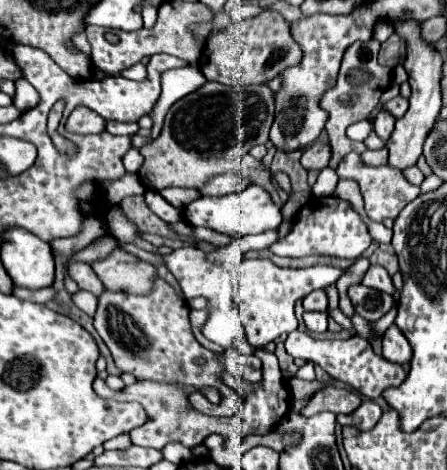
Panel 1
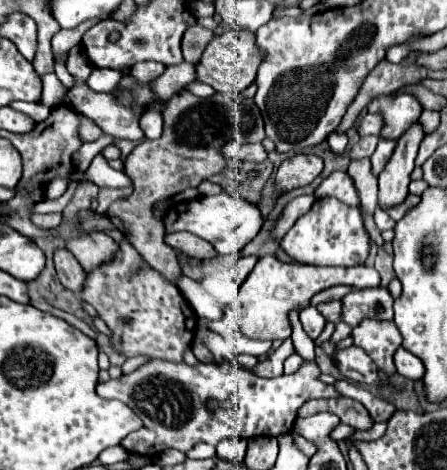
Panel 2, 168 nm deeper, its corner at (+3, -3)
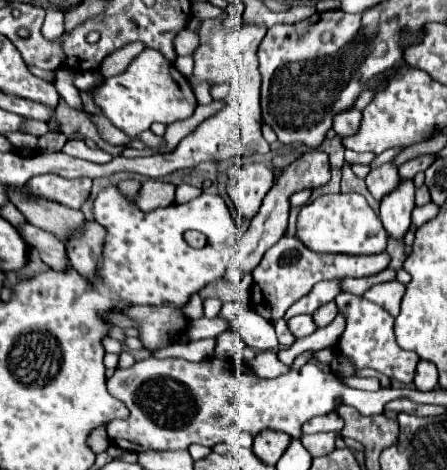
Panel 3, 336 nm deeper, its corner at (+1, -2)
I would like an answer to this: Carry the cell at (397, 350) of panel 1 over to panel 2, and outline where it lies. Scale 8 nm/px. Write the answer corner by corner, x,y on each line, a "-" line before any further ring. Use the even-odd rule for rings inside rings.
399,348
395,352
395,366
397,366
397,372
409,380
421,380
425,374
423,362
411,352
407,352
405,348

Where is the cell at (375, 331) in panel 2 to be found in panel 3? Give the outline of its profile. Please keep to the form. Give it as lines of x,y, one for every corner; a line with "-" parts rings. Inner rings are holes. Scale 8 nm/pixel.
339,293
335,297
335,301
339,305
339,311
343,311
347,317
347,327
337,341
337,351
351,357
351,361
355,363
357,369
371,367
371,369
377,369
379,373
387,375
393,381
411,383
419,357
411,351
403,351
397,345
395,333
393,333
395,319
383,307
379,307
371,301
367,303
367,299
351,295
351,293

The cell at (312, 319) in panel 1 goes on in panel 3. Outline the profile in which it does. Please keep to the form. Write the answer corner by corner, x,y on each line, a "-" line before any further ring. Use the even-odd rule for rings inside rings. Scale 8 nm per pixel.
297,315
297,317
291,317
289,329
297,339
301,339
301,337
307,337
313,331
317,331
317,325
315,325
311,315

